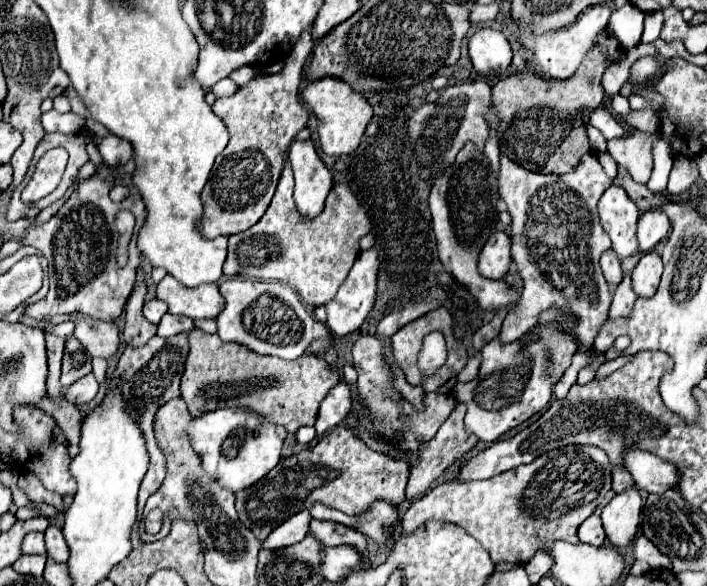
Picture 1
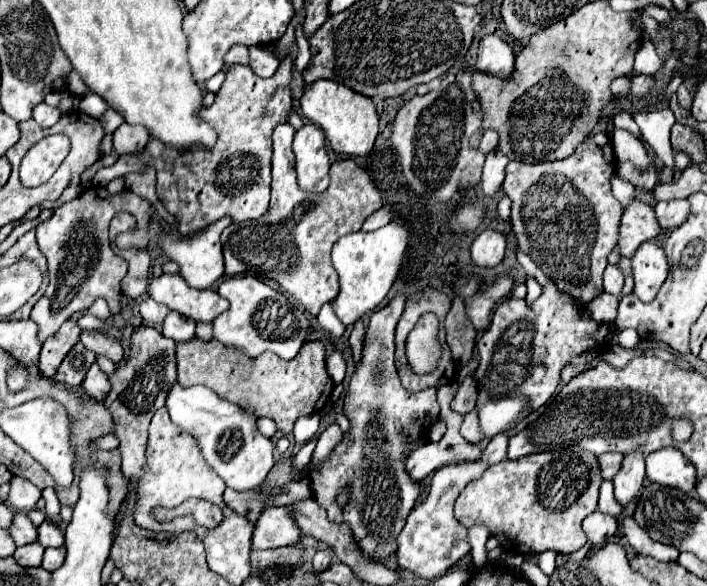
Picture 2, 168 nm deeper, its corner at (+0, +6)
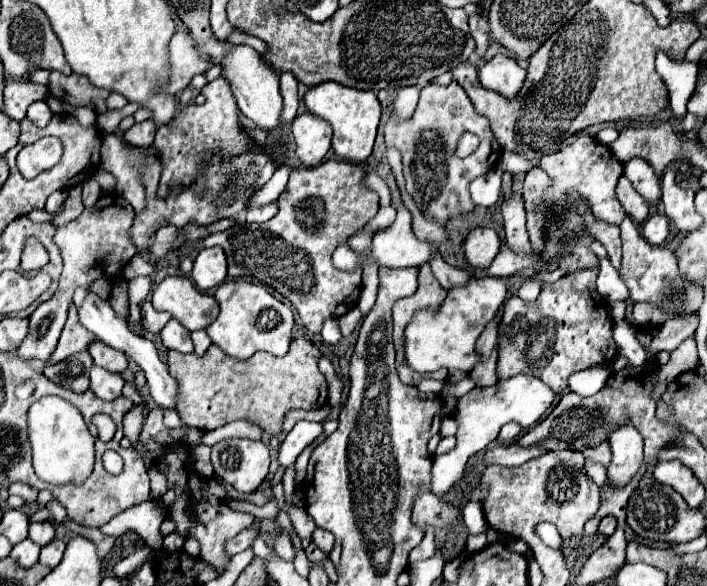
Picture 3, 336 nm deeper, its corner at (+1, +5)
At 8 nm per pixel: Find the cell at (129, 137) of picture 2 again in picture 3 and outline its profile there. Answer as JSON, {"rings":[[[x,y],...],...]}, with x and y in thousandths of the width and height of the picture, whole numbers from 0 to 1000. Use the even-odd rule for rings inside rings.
{"rings":[[[208,203],[202,210],[191,210],[182,224],[177,224],[174,237],[188,251],[211,251],[216,244],[219,224],[222,224],[219,210],[214,203]]]}

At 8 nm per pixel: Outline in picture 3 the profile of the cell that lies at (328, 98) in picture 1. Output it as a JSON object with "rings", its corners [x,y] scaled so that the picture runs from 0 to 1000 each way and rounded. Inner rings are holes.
{"rings":[[[454,142],[440,148],[431,166],[431,183],[440,196],[451,196],[471,217],[471,258],[491,275],[513,278],[528,254],[530,227],[539,200],[539,179],[528,155],[511,155],[499,148],[485,148],[479,142]]]}

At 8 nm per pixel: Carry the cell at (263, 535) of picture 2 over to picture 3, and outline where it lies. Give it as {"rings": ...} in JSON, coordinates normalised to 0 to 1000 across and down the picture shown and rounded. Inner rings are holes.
{"rings":[[[352,899],[352,903],[341,906],[332,920],[327,920],[321,927],[321,944],[332,947],[332,944],[341,944],[341,940],[352,937],[364,916],[366,916],[366,903],[361,903],[361,899]]]}

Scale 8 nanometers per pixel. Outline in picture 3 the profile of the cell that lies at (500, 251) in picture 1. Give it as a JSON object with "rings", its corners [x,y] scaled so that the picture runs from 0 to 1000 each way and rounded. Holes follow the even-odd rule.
{"rings":[[[669,391],[658,408],[661,449],[672,459],[689,459],[709,425],[709,408],[697,391]]]}

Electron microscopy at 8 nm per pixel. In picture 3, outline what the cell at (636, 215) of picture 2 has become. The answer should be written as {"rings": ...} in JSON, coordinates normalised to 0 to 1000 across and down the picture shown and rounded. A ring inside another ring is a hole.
{"rings":[[[921,367],[915,370],[915,377],[909,377],[909,387],[907,387],[907,398],[909,404],[924,415],[924,418],[935,418],[943,401],[946,401],[946,377],[941,367]]]}

